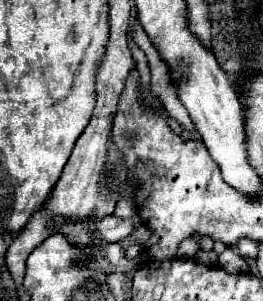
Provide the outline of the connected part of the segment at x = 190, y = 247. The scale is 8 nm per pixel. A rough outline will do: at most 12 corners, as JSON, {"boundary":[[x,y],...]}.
{"boundary":[[196,239],[180,245],[178,257],[192,259],[200,249]]}

